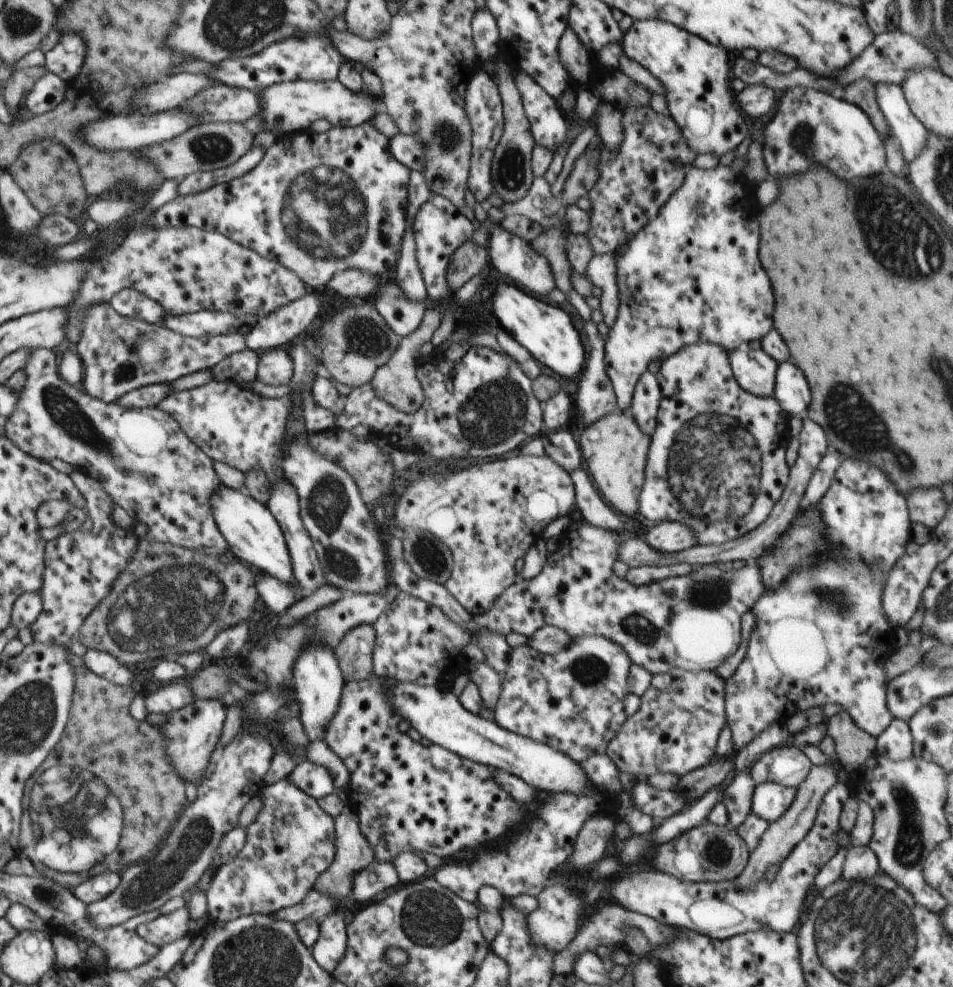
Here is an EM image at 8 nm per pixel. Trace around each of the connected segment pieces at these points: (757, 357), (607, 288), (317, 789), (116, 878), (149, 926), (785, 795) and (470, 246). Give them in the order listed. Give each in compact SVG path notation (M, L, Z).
M742 346L729 352L729 361L738 384L749 393L759 397L773 397L778 363L762 349L749 350Z
M614 253L594 255L585 274L594 286L602 290L600 310L603 321L613 327L620 306L620 289L617 283L617 256Z
M308 760L298 763L286 777L306 794L317 798L336 792L332 775L323 766L312 764Z
M105 872L81 882L72 889L72 892L84 904L89 905L90 903L102 900L110 893L114 893L119 888L121 882L121 873Z
M184 906L170 912L168 916L160 915L150 922L141 924L137 928L137 933L146 942L161 949L188 935L190 919L189 908Z
M778 783L757 784L752 797L752 814L766 822L776 822L790 808L797 795L797 788Z
M466 241L451 256L445 278L449 288L456 292L464 283L480 275L490 265L486 247Z

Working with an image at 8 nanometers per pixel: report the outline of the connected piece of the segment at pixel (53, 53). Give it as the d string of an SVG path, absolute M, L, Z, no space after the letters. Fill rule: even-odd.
M66 31L55 48L45 54L45 67L62 80L71 81L81 73L86 55L83 36L76 31Z

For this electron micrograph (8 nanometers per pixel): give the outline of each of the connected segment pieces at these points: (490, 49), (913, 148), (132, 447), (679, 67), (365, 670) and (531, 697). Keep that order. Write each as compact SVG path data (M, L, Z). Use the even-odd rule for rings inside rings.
M484 6L474 13L471 27L473 28L472 42L483 62L494 59L499 54L498 41L501 39L496 17L491 10Z
M877 83L877 103L884 113L889 129L900 143L906 162L910 164L927 147L929 132L912 114L900 85Z
M32 349L22 370L27 379L19 394L15 412L6 419L5 425L6 436L17 447L43 461L70 463L86 475L99 479L114 504L124 508L134 522L142 522L147 526L143 539L202 551L211 557L226 552L229 544L226 544L226 536L215 521L210 503L212 493L220 486L220 480L212 468L213 460L200 447L192 444L172 415L158 407L124 408L84 394L82 388L70 386L60 378L56 354L52 349Z
M656 18L635 20L625 33L621 46L624 54L644 66L666 86L667 94L664 96L668 101L670 116L681 128L687 145L696 154L713 154L720 158L726 152L735 150L744 138L750 136L741 110L736 104L735 93L730 89L730 81L733 77L724 47L720 48L720 45L702 40L671 22L662 22Z
M359 625L350 629L334 654L346 682L361 681L374 676L373 652L376 631L372 625Z
M586 635L573 637L571 643L555 655L543 655L540 651L534 650L528 644L515 646L509 650L508 670L505 672L502 683L502 690L495 706L495 721L498 726L507 731L549 744L552 748L567 754L570 758L581 763L594 755L604 755L610 741L620 732L627 716L624 710L624 699L630 694L627 683L628 675L632 666L631 658L623 646L617 645L612 640L600 635Z

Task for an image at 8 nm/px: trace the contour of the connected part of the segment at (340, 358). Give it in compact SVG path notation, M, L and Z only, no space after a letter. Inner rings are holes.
M366 302L364 306L348 306L328 322L323 322L314 342L321 350L322 372L346 386L361 387L370 384L375 372L386 364L396 352L399 337L382 318L374 304Z

